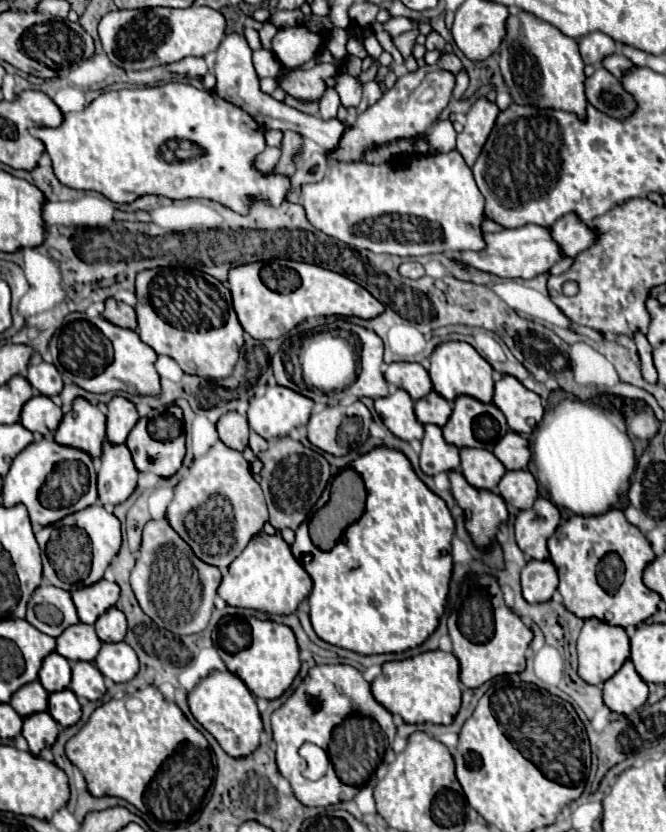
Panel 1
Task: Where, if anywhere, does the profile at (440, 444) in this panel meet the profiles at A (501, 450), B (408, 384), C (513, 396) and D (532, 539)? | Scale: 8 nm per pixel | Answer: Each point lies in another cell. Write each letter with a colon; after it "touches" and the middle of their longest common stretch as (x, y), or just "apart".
A: apart
B: apart
C: apart
D: apart

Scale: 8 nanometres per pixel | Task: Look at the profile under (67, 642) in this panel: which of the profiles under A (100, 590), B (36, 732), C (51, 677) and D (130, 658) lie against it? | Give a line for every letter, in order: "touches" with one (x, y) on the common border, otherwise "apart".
A: touches (86, 623)
B: apart
C: touches (63, 656)
D: touches (97, 653)

